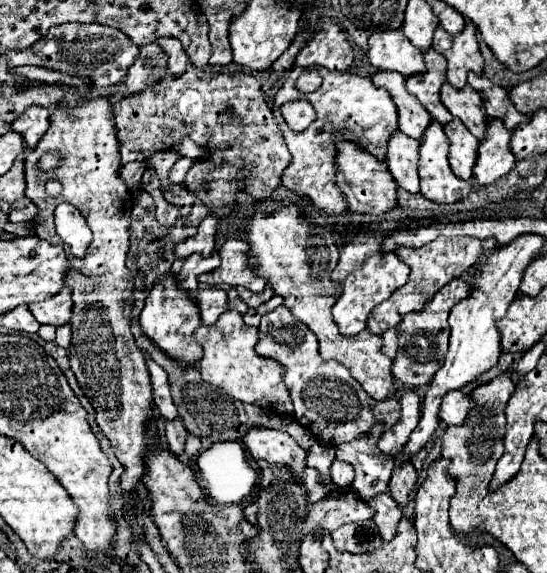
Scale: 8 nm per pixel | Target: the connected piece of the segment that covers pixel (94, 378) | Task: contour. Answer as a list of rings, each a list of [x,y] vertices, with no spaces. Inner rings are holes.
[[[97,97],[97,99],[91,99],[91,101],[81,101],[81,103],[75,105],[75,107],[59,105],[59,107],[55,107],[55,109],[51,111],[49,123],[51,123],[49,131],[41,137],[41,141],[37,143],[37,149],[31,151],[31,153],[27,155],[27,159],[25,159],[25,179],[27,179],[27,191],[25,191],[25,193],[27,193],[27,197],[39,207],[39,215],[37,215],[35,221],[33,221],[35,235],[37,235],[39,239],[45,239],[45,241],[49,241],[49,243],[53,243],[53,245],[59,243],[59,235],[55,233],[55,225],[53,225],[53,211],[55,211],[55,207],[57,207],[59,203],[63,203],[63,201],[75,205],[75,207],[85,215],[87,225],[89,225],[91,231],[93,231],[93,241],[89,243],[89,247],[87,247],[87,251],[85,251],[85,257],[81,257],[81,259],[73,259],[73,257],[69,257],[69,259],[71,259],[71,261],[69,261],[69,263],[71,263],[71,269],[67,271],[67,277],[65,277],[65,283],[67,283],[67,287],[71,287],[71,291],[73,291],[73,301],[75,301],[75,309],[73,309],[73,317],[71,317],[71,333],[73,333],[73,339],[71,339],[71,345],[69,345],[69,363],[71,363],[71,369],[73,369],[73,373],[75,373],[75,377],[77,377],[77,381],[79,381],[79,385],[81,385],[85,397],[91,401],[91,405],[93,405],[95,411],[97,411],[97,425],[101,427],[103,435],[111,441],[111,447],[113,447],[113,451],[115,451],[119,463],[125,467],[125,471],[123,471],[123,475],[121,475],[121,491],[123,491],[123,493],[131,493],[131,491],[139,491],[139,489],[141,489],[139,481],[141,481],[141,475],[143,475],[143,471],[145,471],[145,465],[143,465],[145,451],[143,451],[143,449],[145,449],[145,445],[147,445],[147,441],[145,441],[145,423],[147,423],[147,419],[151,419],[151,415],[153,415],[153,399],[151,399],[151,381],[149,381],[149,371],[147,371],[145,359],[143,359],[143,351],[135,345],[135,339],[133,339],[131,329],[129,329],[129,327],[131,327],[131,307],[133,307],[133,277],[131,277],[131,271],[129,271],[127,265],[125,265],[125,259],[127,259],[127,251],[129,251],[129,219],[131,219],[131,213],[129,213],[129,211],[131,211],[131,193],[129,193],[125,181],[121,179],[119,141],[117,141],[117,137],[115,137],[115,123],[113,123],[113,103],[111,103],[109,97]],[[47,151],[57,151],[57,153],[61,153],[61,157],[63,157],[61,167],[57,167],[57,169],[51,171],[51,173],[39,171],[39,167],[37,167],[39,157],[41,157],[43,153],[47,153]],[[47,179],[57,179],[57,181],[61,181],[61,185],[63,185],[63,193],[61,193],[59,197],[49,197],[49,195],[45,193],[45,183],[47,183]]]

